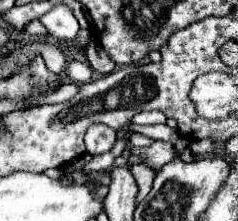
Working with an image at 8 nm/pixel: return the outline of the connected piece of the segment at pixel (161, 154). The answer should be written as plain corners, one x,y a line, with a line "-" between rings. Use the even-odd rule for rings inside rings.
154,141
150,147
138,147
132,151
132,155
140,155
142,163
150,167
152,171
158,171
162,165
170,163
176,159
176,149
170,143
164,141

